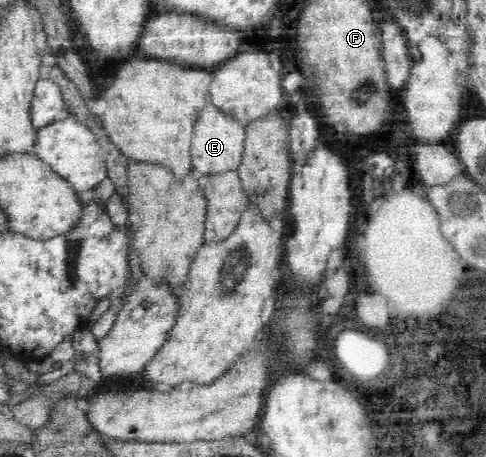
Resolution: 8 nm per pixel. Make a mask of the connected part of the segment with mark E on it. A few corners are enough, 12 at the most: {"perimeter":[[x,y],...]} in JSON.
{"perimeter":[[209,101],[192,133],[199,175],[237,171],[246,128]]}

